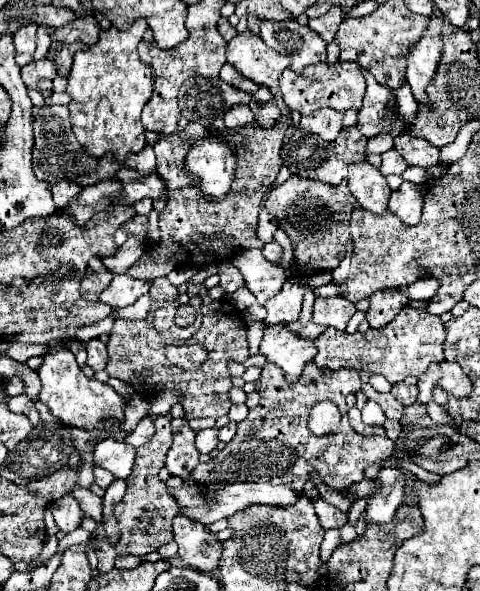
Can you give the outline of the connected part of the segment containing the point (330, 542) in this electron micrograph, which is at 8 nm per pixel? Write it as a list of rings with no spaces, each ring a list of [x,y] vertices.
[[[329,529],[325,531],[325,539],[321,543],[321,561],[325,563],[329,559],[329,555],[333,553],[333,549],[337,549],[341,543],[341,535],[337,529]]]

